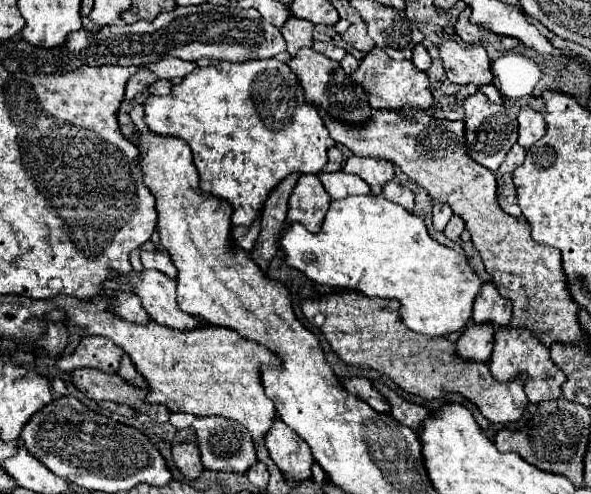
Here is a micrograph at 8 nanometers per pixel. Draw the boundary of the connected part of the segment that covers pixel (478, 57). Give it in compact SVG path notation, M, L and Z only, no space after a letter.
M441 41L439 57L451 83L457 85L487 85L493 81L489 57L481 45L461 45L457 41Z

